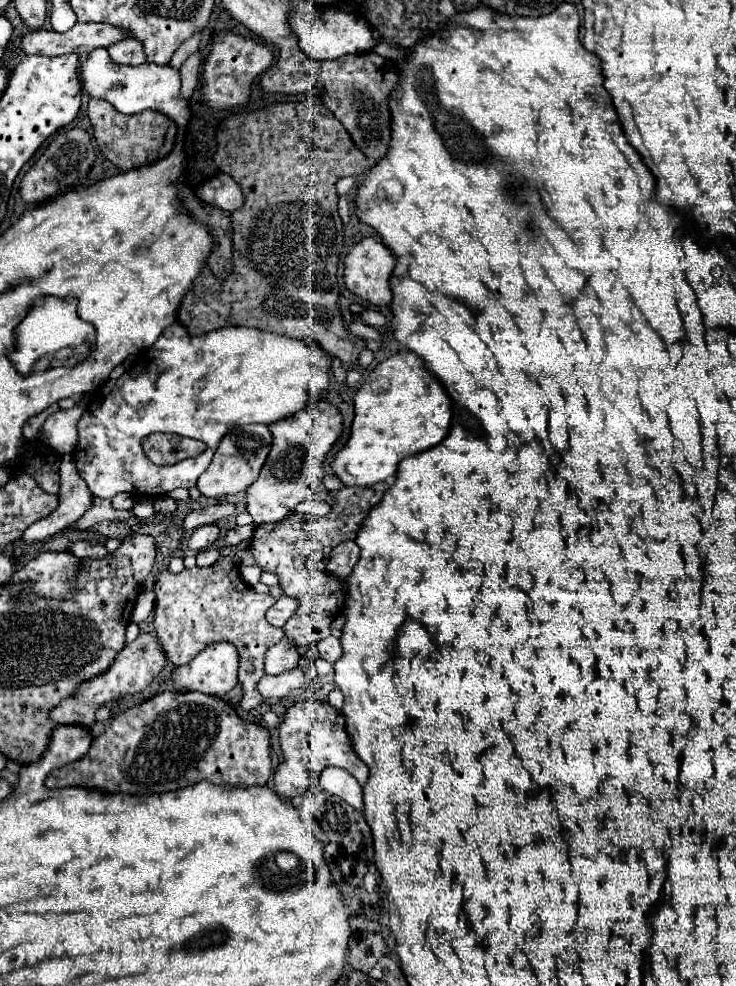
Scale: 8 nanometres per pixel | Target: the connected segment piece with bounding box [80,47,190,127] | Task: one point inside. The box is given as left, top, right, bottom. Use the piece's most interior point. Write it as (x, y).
(130, 89)

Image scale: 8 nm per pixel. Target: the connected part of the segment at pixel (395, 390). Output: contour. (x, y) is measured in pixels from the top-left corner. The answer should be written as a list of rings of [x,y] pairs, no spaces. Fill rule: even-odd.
[[[404,351],[398,353],[382,363],[378,363],[370,375],[366,377],[358,393],[354,395],[354,421],[352,421],[352,433],[346,445],[336,453],[332,461],[332,469],[336,477],[346,487],[362,487],[362,485],[374,485],[380,481],[388,481],[394,473],[398,463],[408,457],[422,453],[434,445],[438,445],[450,429],[450,399],[440,385],[440,381],[424,369],[424,361],[418,359],[418,355]]]

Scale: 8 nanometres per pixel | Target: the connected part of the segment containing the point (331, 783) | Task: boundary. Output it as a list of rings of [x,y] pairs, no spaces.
[[[328,767],[326,771],[322,771],[320,785],[324,791],[338,795],[340,799],[344,799],[354,809],[362,809],[362,787],[346,769]]]

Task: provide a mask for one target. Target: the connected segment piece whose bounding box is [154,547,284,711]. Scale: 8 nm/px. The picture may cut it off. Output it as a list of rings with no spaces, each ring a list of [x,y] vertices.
[[[222,547],[218,551],[220,557],[210,567],[192,567],[180,573],[164,571],[158,577],[154,583],[154,631],[168,661],[174,665],[186,665],[212,643],[232,643],[240,657],[238,679],[244,691],[240,707],[250,711],[264,701],[256,689],[256,683],[264,677],[264,655],[268,647],[284,637],[284,631],[270,625],[264,617],[266,611],[274,605],[274,597],[256,593],[240,579],[240,557],[236,557],[230,547]]]

